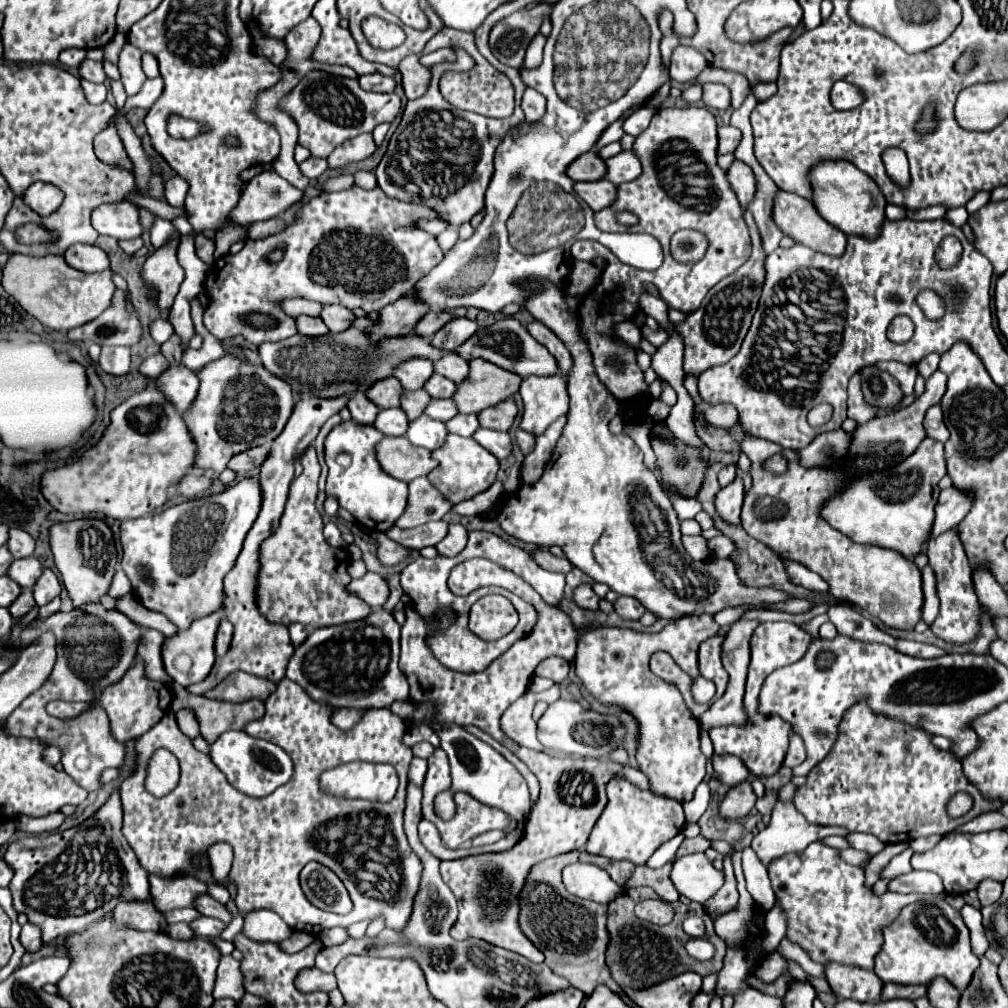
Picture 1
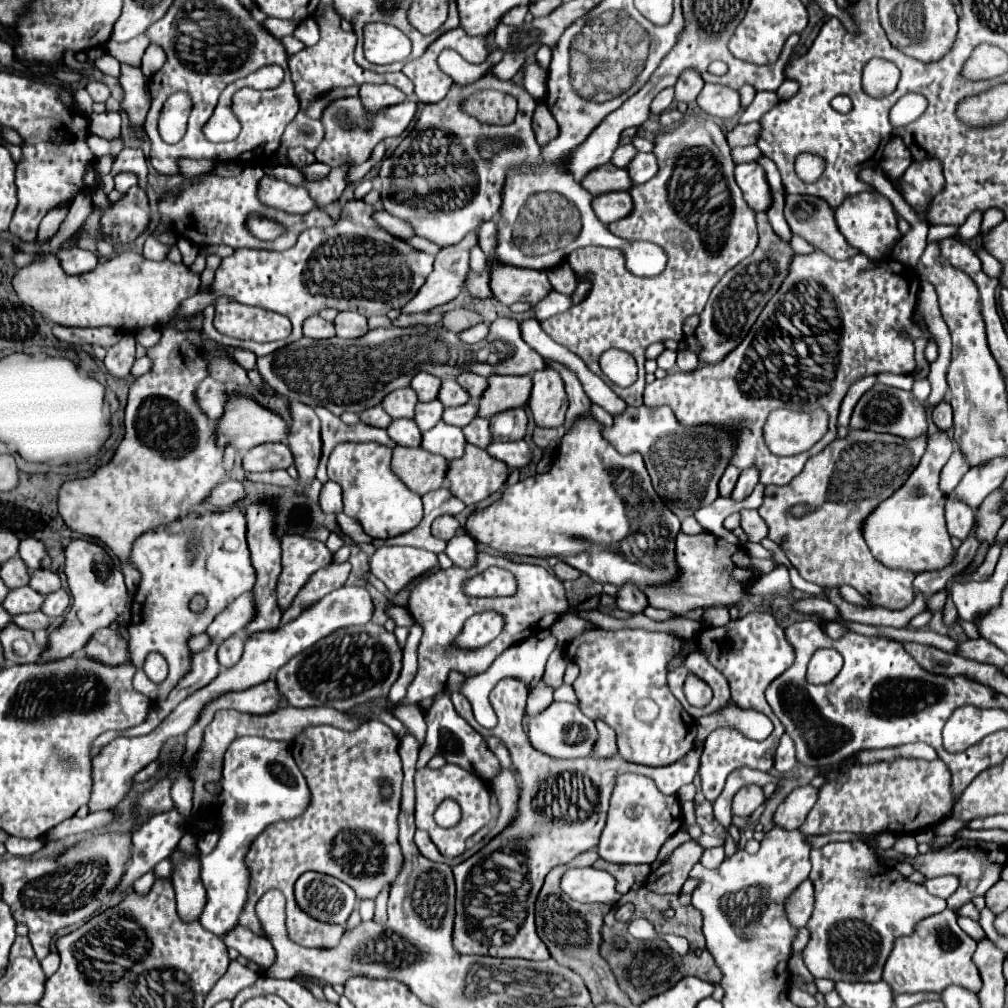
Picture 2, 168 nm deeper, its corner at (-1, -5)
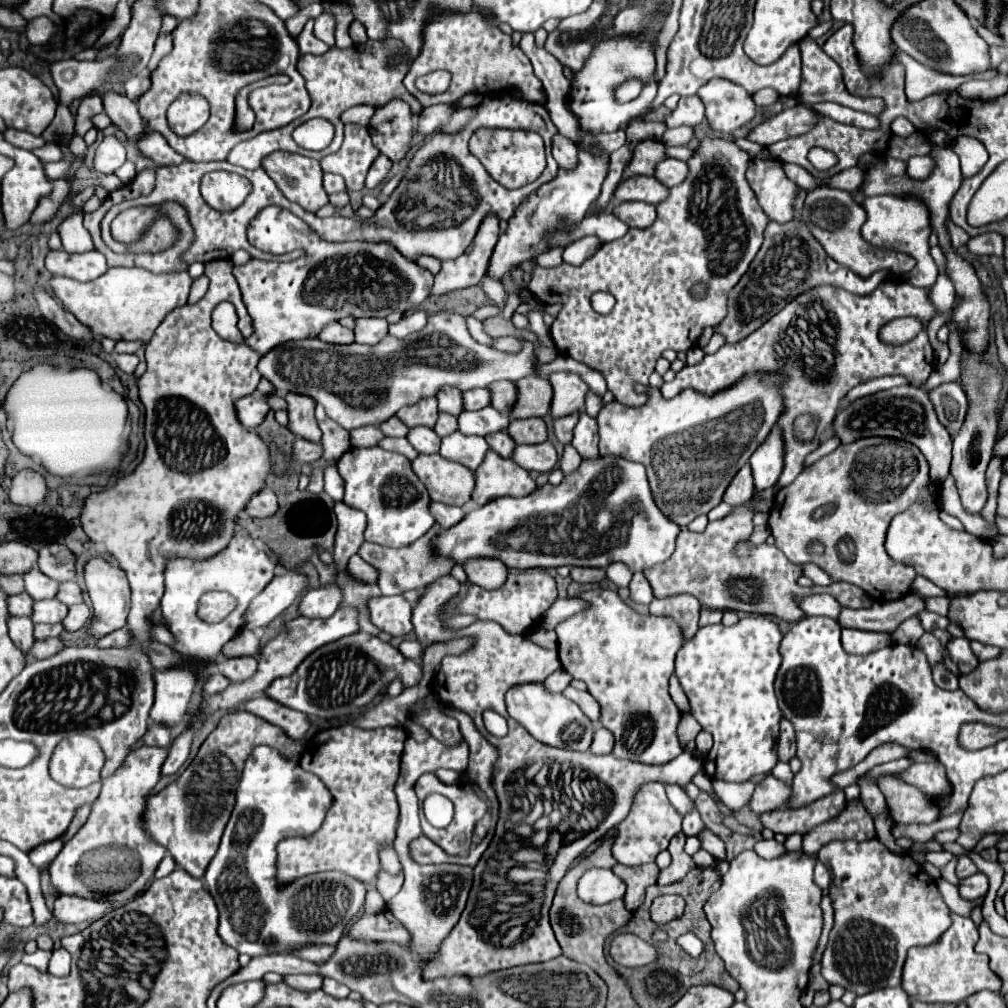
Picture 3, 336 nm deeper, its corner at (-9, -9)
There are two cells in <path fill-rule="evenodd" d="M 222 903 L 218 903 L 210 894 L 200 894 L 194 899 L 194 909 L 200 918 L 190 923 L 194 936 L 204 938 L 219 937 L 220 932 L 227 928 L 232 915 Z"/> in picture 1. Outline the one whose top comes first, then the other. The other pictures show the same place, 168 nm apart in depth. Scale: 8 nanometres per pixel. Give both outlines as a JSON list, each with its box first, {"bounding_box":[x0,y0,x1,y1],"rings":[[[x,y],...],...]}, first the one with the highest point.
[{"bounding_box":[194,894,232,923],"rings":[[[200,894],[194,899],[194,909],[200,916],[219,919],[224,923],[230,923],[232,915],[222,903],[218,903],[210,894]]]},{"bounding_box":[190,916,228,938],"rings":[[[200,916],[197,920],[190,923],[194,936],[204,938],[219,937],[220,932],[227,928],[228,923],[212,917]]]}]

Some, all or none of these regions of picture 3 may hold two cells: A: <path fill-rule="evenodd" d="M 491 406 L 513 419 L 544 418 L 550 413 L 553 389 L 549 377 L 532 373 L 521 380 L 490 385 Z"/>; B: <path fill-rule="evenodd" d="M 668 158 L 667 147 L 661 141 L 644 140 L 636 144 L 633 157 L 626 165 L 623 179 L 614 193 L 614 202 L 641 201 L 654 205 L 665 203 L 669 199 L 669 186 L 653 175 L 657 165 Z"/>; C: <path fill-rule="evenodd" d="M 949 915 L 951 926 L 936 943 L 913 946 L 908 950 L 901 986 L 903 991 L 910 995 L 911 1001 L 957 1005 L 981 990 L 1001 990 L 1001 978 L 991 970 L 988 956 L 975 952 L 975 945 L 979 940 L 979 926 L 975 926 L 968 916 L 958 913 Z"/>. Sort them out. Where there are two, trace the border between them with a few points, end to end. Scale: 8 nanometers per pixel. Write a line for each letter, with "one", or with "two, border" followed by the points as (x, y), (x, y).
A: two, border (516, 383), (517, 396), (510, 415)
B: two, border (652, 175), (638, 174), (623, 179)
C: one

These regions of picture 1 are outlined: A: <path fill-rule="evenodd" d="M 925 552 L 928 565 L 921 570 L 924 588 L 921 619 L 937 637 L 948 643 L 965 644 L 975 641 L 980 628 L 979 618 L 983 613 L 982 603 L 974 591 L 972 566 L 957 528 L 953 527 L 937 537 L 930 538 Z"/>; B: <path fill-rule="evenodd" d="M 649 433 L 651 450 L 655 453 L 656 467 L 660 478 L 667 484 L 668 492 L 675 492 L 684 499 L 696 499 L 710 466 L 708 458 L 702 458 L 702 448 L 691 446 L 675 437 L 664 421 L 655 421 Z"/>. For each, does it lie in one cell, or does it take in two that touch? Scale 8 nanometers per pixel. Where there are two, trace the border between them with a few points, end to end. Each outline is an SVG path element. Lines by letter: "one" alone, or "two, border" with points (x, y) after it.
A: two, border (927, 565), (934, 571), (937, 598), (939, 600), (938, 614), (930, 626)
B: one

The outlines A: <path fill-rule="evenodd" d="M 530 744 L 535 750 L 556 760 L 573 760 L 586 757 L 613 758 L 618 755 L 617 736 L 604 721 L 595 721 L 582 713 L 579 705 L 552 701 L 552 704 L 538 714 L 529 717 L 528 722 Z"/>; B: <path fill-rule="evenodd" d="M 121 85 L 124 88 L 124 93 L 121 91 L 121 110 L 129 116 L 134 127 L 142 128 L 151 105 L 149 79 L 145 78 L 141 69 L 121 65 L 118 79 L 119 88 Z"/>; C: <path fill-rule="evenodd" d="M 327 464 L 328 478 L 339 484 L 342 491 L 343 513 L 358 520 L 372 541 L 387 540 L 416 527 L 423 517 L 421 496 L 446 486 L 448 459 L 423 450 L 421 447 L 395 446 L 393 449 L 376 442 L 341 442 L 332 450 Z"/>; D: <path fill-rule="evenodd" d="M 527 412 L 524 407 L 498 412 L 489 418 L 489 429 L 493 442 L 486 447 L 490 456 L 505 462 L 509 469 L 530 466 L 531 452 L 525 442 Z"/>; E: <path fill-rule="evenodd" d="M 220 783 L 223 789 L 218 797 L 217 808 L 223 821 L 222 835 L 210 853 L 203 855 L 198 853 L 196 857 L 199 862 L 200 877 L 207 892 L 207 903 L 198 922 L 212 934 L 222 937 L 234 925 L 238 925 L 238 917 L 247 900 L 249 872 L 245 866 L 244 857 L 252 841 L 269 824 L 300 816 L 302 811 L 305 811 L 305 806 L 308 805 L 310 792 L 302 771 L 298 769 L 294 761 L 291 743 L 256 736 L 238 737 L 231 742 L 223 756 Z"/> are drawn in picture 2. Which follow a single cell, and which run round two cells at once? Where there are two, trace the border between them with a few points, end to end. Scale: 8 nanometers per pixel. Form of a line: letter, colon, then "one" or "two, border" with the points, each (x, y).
A: two, border (595, 721), (594, 725), (598, 735), (593, 747), (593, 755)
B: one
C: two, border (392, 449), (390, 469), (420, 496)
D: two, border (523, 439), (508, 441), (493, 441)
E: one

